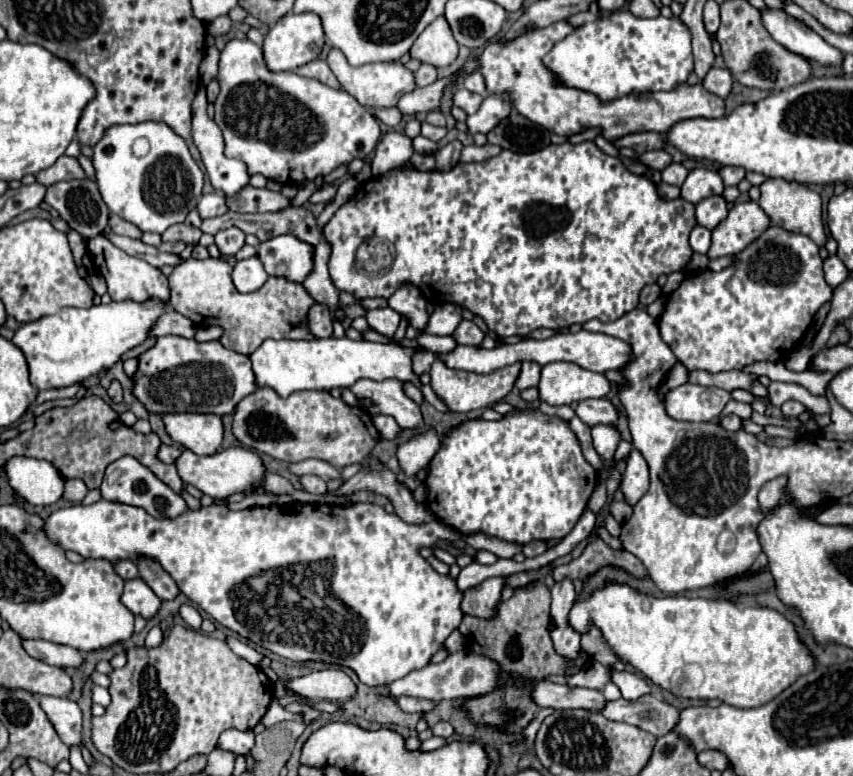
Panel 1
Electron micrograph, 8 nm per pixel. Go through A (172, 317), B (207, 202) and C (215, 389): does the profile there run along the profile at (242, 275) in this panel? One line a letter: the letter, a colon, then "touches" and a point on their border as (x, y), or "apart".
A: apart
B: apart
C: apart

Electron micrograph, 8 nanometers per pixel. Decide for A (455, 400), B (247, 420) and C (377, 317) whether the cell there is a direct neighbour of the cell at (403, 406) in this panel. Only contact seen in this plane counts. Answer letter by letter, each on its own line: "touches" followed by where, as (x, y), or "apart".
A: apart
B: touches (369, 411)
C: apart

